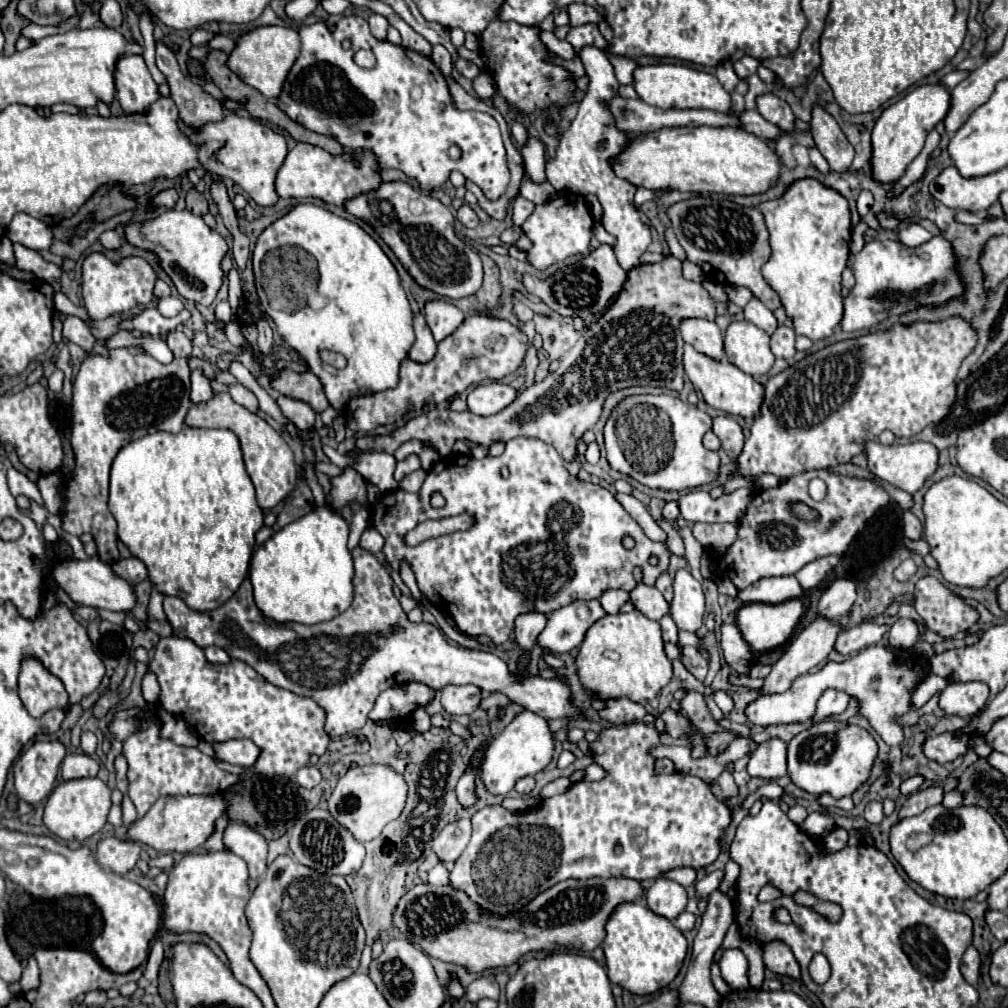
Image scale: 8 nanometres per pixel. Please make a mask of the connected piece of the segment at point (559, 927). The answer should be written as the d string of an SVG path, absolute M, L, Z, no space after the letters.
M628 878L564 880L536 896L522 910L500 918L482 914L464 892L454 890L452 886L418 884L398 900L392 922L400 928L404 938L414 946L418 944L428 956L466 966L470 972L482 972L486 968L510 966L532 950L552 952L554 944L592 952L604 942L604 926L616 906L622 902L636 902L642 894L642 882Z

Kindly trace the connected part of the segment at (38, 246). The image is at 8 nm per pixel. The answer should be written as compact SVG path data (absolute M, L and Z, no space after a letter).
M18 212L6 228L6 236L12 242L24 244L32 250L46 250L52 244L52 230L42 222L24 212Z

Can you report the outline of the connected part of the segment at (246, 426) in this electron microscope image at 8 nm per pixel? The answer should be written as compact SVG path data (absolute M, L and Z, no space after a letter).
M228 392L216 394L212 400L192 406L188 410L184 424L190 428L226 428L238 436L242 454L244 454L246 472L256 488L256 498L258 498L260 508L264 508L264 510L274 508L296 486L294 454L288 448L288 444L284 442L284 438L266 420L252 414L244 406L236 404L232 400L232 396L228 396Z

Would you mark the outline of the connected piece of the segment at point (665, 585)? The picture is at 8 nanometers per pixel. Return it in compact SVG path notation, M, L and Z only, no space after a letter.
M662 574L658 580L656 580L656 588L662 592L662 596L672 602L672 578L668 574Z

